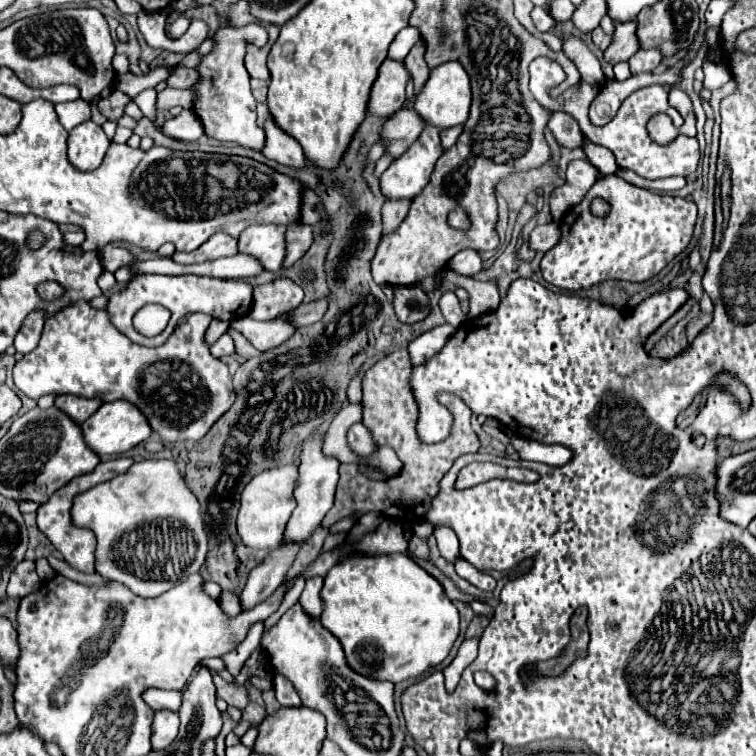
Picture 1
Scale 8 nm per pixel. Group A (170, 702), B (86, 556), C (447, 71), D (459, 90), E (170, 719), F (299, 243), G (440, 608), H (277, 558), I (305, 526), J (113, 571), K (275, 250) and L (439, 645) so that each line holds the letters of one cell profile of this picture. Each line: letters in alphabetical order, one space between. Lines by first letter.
A
B
C D
E
F
G L
H
I
J
K

